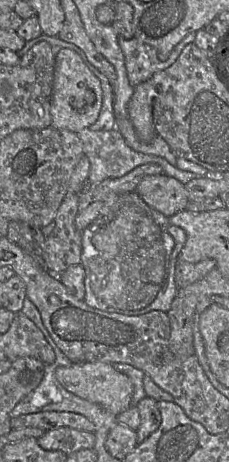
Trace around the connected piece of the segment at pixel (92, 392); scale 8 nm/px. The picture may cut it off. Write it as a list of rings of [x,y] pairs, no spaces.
[[[105,362],[73,363],[68,367],[58,367],[55,370],[55,377],[68,392],[97,404],[116,416],[131,407],[133,384],[130,378],[118,372],[113,364]]]

